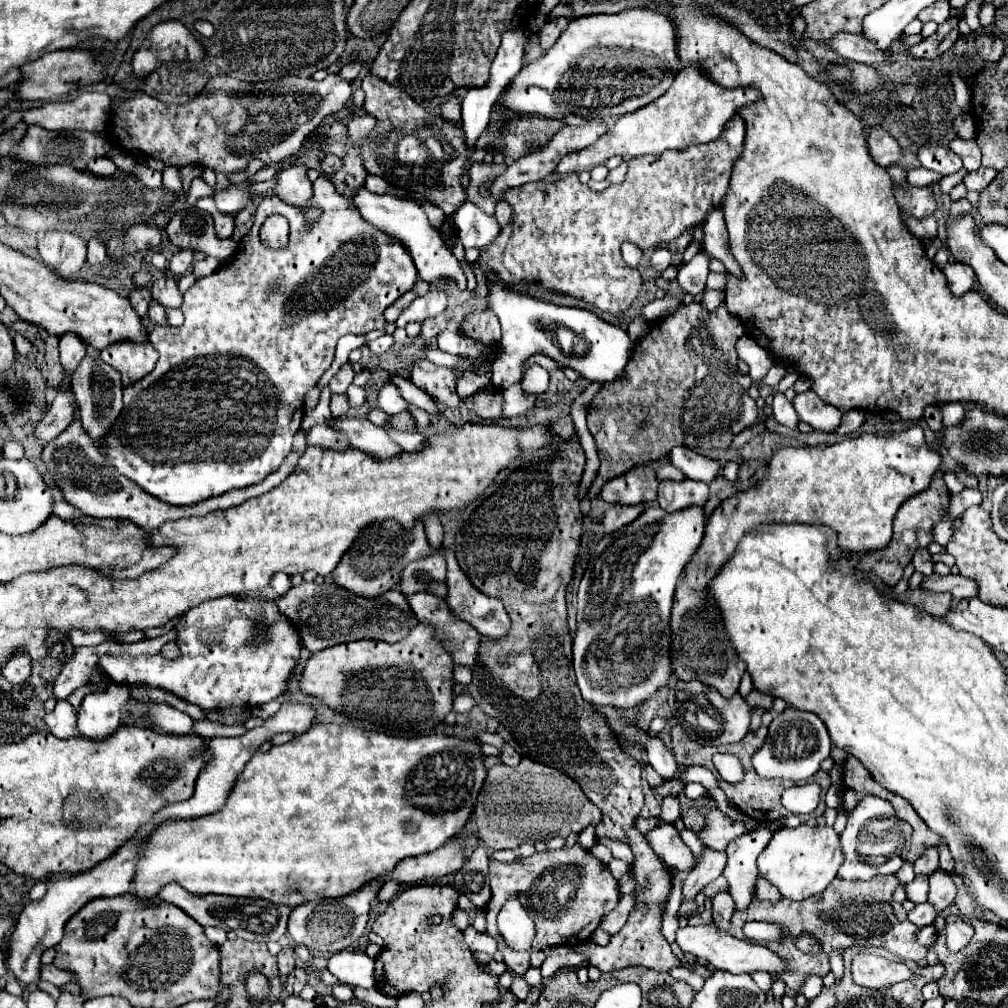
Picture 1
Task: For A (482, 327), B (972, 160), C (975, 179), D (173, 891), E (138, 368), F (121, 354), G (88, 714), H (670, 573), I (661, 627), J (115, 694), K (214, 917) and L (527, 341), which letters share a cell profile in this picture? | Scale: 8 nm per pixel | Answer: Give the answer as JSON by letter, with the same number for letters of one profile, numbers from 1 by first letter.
{"A":1,"B":2,"C":3,"D":4,"E":5,"F":5,"G":6,"H":7,"I":7,"J":6,"K":4,"L":8}

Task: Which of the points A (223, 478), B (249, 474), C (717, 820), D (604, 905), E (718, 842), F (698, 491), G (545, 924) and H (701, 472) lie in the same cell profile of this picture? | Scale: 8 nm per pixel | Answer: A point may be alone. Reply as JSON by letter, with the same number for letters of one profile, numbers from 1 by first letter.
{"A":1,"B":1,"C":2,"D":3,"E":2,"F":4,"G":3,"H":5}

